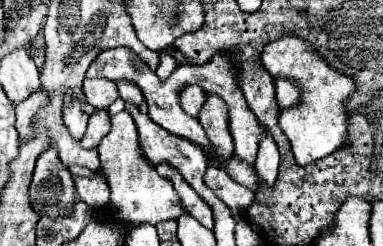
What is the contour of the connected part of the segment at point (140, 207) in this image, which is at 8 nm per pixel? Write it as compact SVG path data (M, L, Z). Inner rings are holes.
M84 99L84 103L86 103L86 107L82 107L82 109L88 111L90 115L94 113L94 115L88 121L88 129L82 137L82 147L96 149L100 145L102 169L106 173L106 179L108 179L108 185L112 191L110 205L112 205L114 217L118 217L120 225L138 225L138 223L156 225L164 219L178 219L184 213L184 209L180 207L178 193L142 157L140 147L138 147L138 131L136 131L136 125L134 125L130 113L122 111L118 115L112 115L112 119L108 119L106 111L102 111L102 109L96 111L86 99ZM110 123L112 123L112 129L110 129Z

